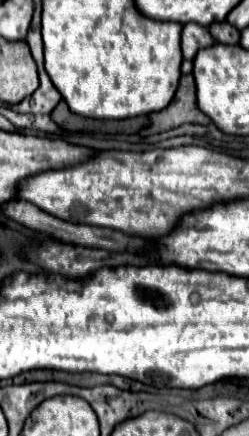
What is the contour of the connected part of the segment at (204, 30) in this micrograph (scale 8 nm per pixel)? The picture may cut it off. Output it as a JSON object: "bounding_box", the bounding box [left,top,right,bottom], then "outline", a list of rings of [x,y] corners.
{"bounding_box":[182,23,216,59],"outline":[[[198,23],[184,25],[184,31],[182,31],[182,53],[184,53],[184,59],[194,59],[194,55],[200,49],[210,47],[214,43],[216,41],[212,39],[208,27],[200,27]]]}

